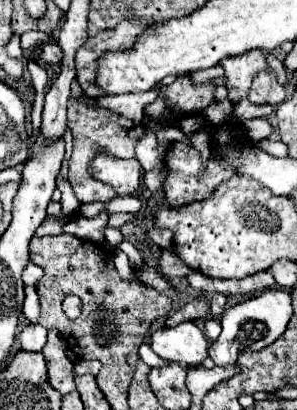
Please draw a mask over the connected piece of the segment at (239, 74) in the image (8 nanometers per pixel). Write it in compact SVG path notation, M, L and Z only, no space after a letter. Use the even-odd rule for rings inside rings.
M249 51L247 55L239 55L239 59L223 59L221 67L225 69L225 87L229 91L231 103L239 103L241 99L245 99L255 75L269 69L263 51Z

